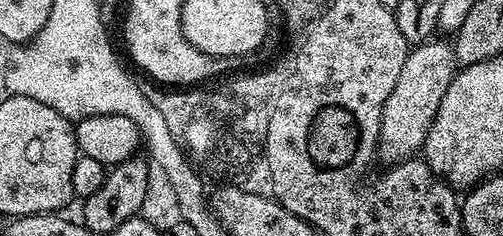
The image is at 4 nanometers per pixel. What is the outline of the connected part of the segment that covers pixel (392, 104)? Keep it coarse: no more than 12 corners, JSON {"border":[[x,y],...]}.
{"border":[[417,44],[382,106],[376,155],[423,150],[455,77],[451,44]]}

